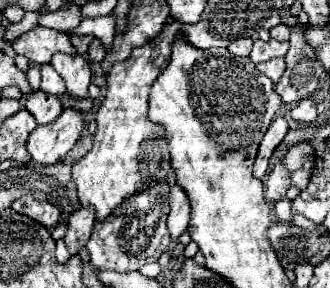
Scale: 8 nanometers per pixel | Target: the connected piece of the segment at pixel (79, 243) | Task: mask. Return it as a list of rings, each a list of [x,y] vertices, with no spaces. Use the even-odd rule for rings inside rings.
[[[82,207],[78,211],[74,211],[66,225],[68,225],[68,233],[64,237],[64,243],[70,251],[70,255],[78,255],[84,247],[86,247],[86,241],[90,239],[92,235],[92,227],[94,227],[94,211],[92,207]]]

